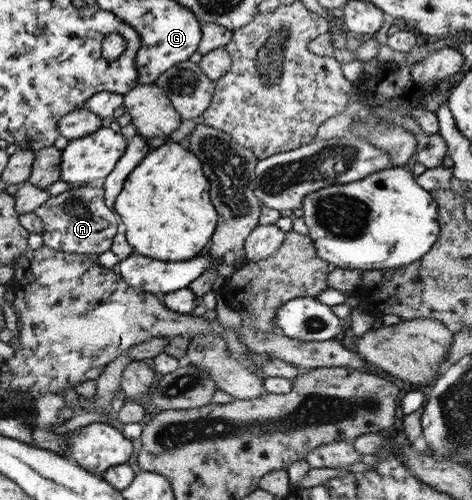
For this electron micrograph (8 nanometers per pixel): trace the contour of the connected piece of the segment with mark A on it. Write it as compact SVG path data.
M74 186L61 194L50 196L32 213L42 224L43 244L55 251L77 254L101 254L108 250L111 239L120 225L118 216L104 203L102 188Z

